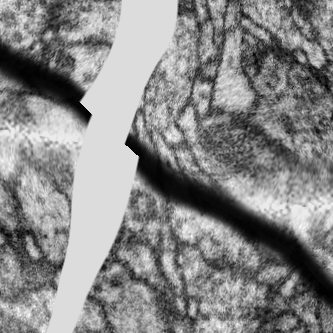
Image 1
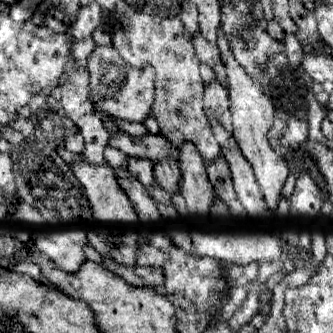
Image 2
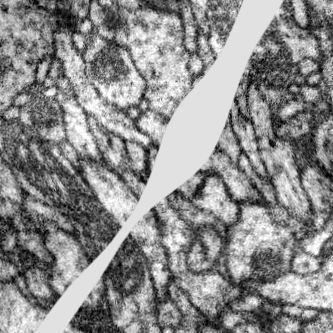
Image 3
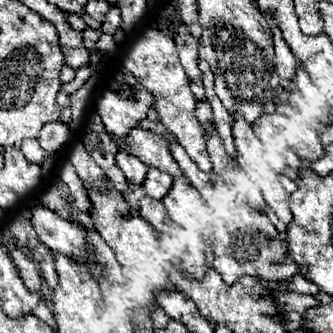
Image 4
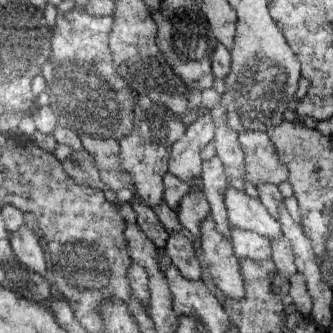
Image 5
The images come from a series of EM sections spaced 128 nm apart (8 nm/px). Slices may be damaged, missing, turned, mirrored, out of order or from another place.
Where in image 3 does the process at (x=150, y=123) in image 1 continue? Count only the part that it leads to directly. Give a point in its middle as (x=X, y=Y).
(x=152, y=35)

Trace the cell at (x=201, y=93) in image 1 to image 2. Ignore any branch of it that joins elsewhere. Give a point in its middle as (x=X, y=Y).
(x=216, y=101)

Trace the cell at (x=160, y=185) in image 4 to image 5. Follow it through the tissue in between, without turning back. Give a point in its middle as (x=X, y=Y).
(x=195, y=210)

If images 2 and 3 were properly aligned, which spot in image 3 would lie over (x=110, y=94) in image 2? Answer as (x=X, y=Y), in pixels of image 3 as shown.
(x=97, y=71)

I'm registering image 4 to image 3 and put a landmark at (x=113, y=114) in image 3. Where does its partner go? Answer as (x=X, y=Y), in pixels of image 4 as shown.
(x=105, y=119)

